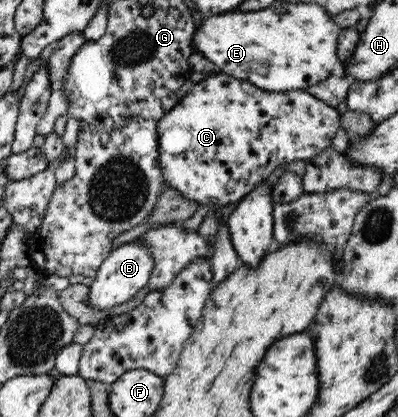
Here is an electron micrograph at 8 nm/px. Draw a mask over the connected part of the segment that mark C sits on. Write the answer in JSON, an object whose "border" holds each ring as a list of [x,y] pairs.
{"border":[[[217,72],[208,75],[206,78],[189,84],[181,95],[181,101],[177,103],[169,112],[164,114],[157,123],[159,163],[161,163],[163,177],[170,188],[177,189],[184,197],[193,199],[199,205],[214,201],[216,205],[226,205],[226,203],[235,203],[248,195],[257,185],[268,180],[270,174],[278,167],[288,165],[293,161],[304,161],[316,157],[322,150],[331,148],[331,142],[340,129],[340,114],[337,108],[326,104],[324,100],[314,97],[306,90],[292,90],[287,92],[271,92],[254,85],[248,81],[239,80],[231,75]]]}

